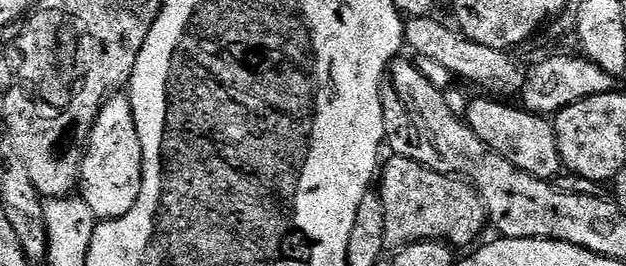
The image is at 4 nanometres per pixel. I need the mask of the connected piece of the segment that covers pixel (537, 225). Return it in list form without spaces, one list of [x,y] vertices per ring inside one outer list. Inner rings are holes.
[[[405,56],[390,61],[388,81],[382,88],[385,141],[393,153],[418,161],[432,172],[461,176],[476,191],[481,209],[486,209],[490,222],[506,240],[553,240],[580,246],[582,224],[588,224],[588,214],[594,220],[608,218],[610,200],[602,196],[570,194],[565,198],[549,181],[533,178],[518,170],[508,160],[487,150],[485,144],[470,131],[461,117],[446,106],[445,93],[433,86]]]

